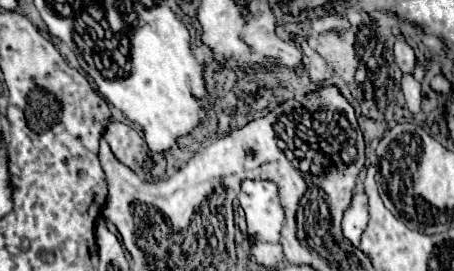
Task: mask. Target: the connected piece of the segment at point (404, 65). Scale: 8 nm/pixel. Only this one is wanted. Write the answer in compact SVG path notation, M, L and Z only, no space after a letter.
M397 37L395 41L395 63L403 73L413 73L415 71L415 53L413 49L405 43L403 37Z

